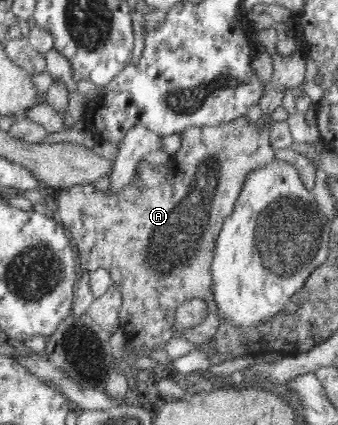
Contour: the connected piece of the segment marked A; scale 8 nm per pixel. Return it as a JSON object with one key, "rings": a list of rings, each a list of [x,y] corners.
{"rings":[[[236,119],[213,128],[189,128],[181,132],[181,148],[170,156],[167,163],[157,169],[141,159],[132,179],[118,193],[111,195],[109,189],[97,190],[93,182],[70,186],[57,193],[55,219],[67,231],[72,250],[78,255],[79,272],[89,270],[91,274],[97,268],[108,270],[112,285],[118,288],[122,296],[118,319],[126,342],[132,344],[132,348],[165,349],[165,344],[175,336],[173,324],[177,308],[192,298],[200,298],[207,303],[207,316],[198,326],[186,329],[185,340],[200,346],[216,334],[221,319],[213,300],[211,263],[214,248],[225,217],[233,212],[249,172],[274,160],[275,150],[270,144],[273,121],[263,123],[240,122]]]}

